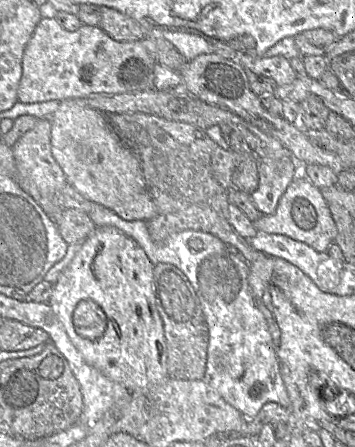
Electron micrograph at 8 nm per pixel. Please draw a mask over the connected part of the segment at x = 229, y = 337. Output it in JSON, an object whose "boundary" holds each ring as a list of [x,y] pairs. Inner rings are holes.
{"boundary":[[[94,203],[88,215],[97,227],[115,227],[135,240],[154,265],[174,265],[189,279],[200,300],[209,329],[205,383],[237,409],[244,419],[253,419],[268,402],[290,408],[291,401],[280,374],[266,319],[249,287],[250,263],[240,253],[231,254],[220,239],[196,230],[172,234],[163,243],[157,244],[149,235],[146,221],[124,220],[100,204]]]}

